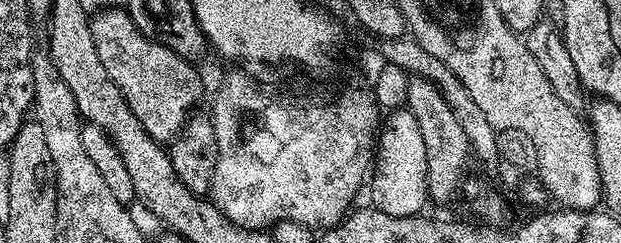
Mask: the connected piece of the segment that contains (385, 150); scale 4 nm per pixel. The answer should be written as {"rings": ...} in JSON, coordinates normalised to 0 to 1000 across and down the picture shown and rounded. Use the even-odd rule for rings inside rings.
{"rings":[[[649,444],[626,457],[614,490],[605,539],[605,630],[599,654],[599,712],[593,733],[593,782],[601,860],[625,872],[625,889],[657,889],[659,897],[678,885],[684,848],[689,848],[692,794],[689,790],[689,609],[683,609],[683,572],[676,527],[670,514],[670,477]]]}

